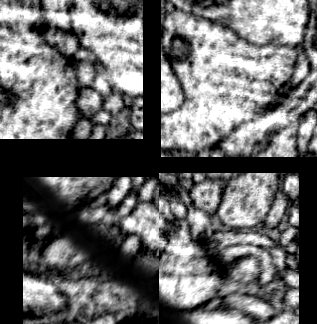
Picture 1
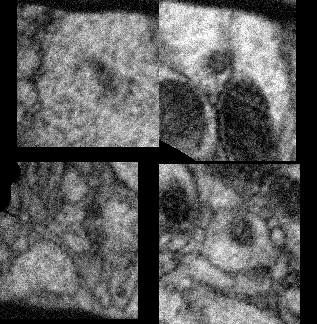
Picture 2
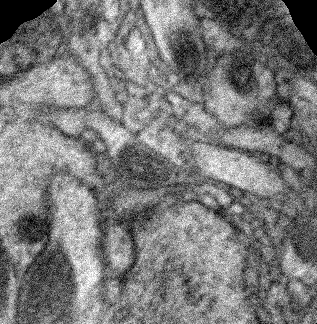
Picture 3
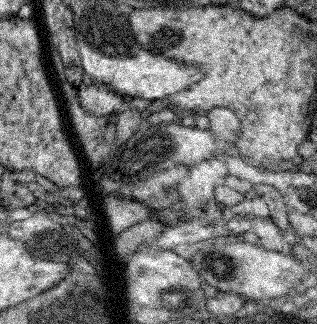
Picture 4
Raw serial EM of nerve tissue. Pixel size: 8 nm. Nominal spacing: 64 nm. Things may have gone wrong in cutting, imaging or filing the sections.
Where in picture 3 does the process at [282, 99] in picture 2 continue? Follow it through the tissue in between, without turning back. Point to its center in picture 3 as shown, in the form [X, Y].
[55, 289]

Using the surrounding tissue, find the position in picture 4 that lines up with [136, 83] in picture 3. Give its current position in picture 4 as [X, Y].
[237, 205]

